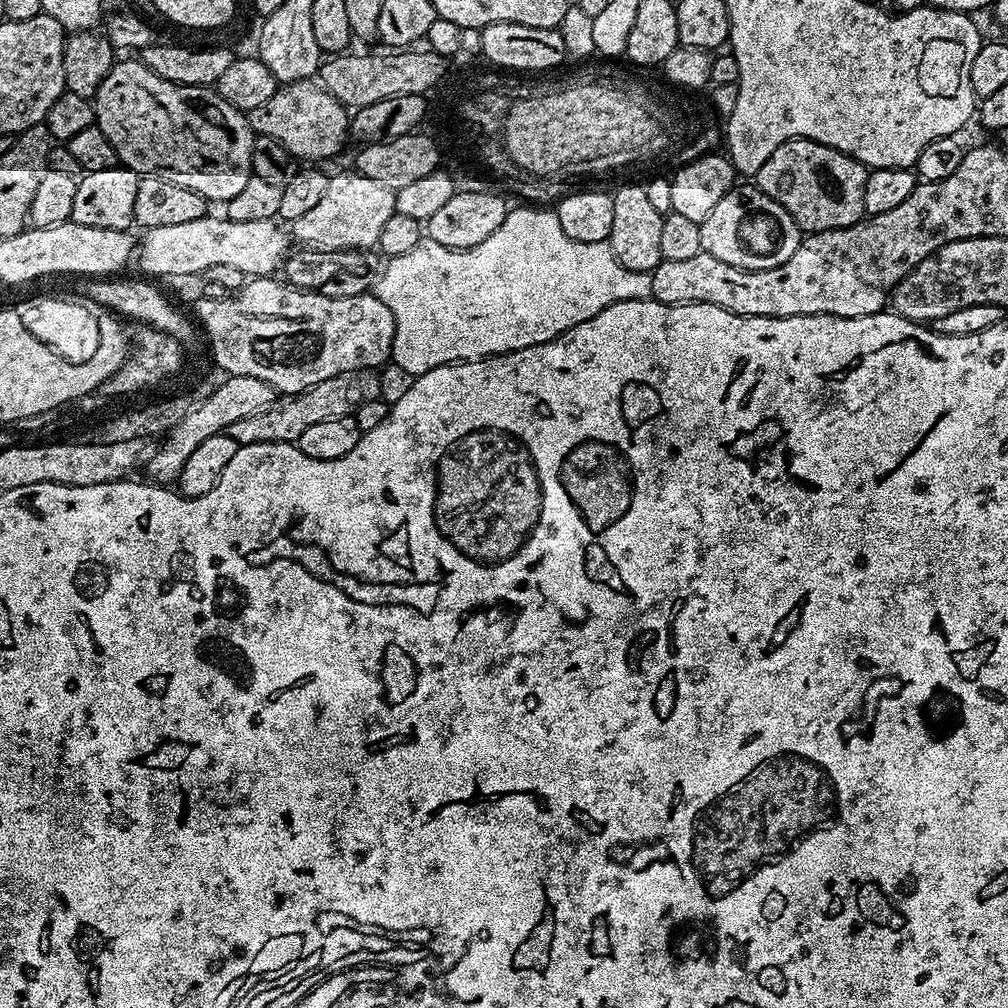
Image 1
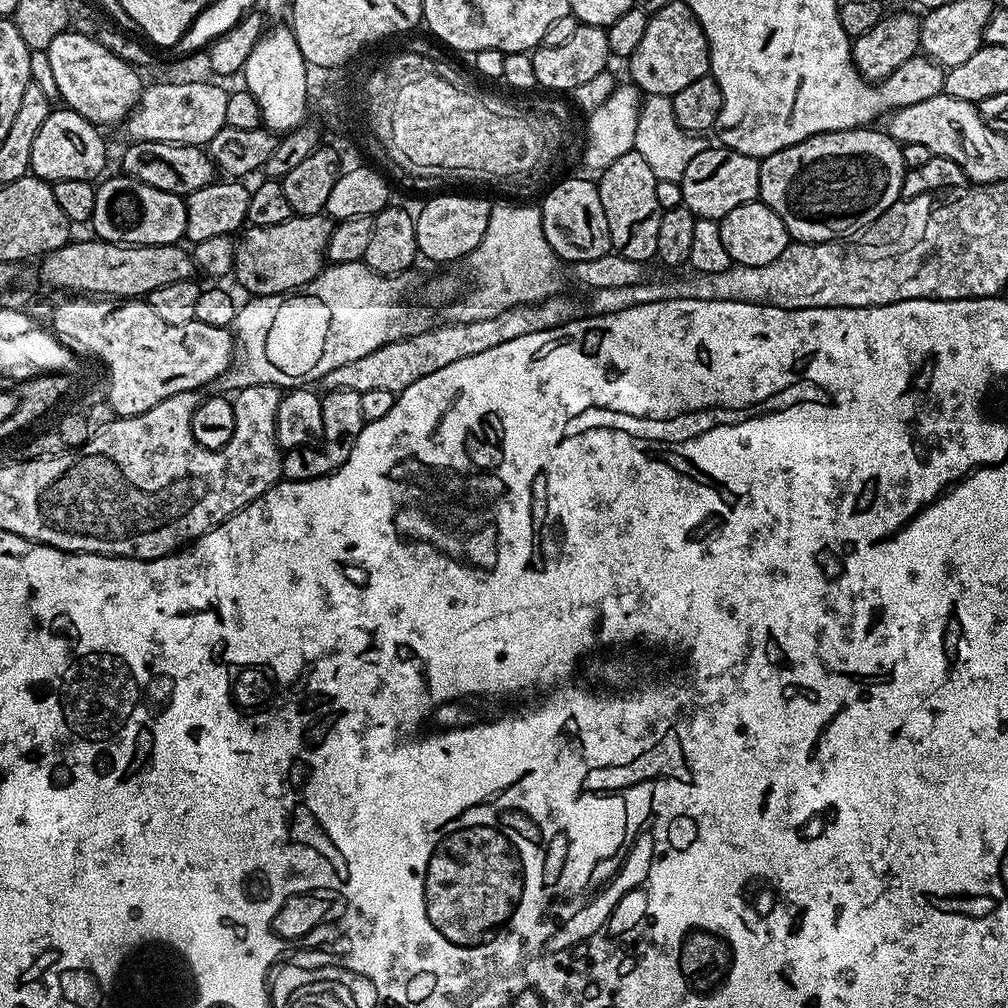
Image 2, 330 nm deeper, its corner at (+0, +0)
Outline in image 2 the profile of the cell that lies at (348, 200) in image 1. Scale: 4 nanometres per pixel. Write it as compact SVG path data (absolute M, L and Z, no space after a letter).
M294 214L286 222L278 222L278 226L245 227L236 245L234 280L256 298L283 296L303 288L325 267L333 227L333 221L324 214Z

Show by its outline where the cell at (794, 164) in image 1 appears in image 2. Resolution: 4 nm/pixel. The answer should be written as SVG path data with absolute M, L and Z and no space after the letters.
M865 126L863 128L842 130L841 132L823 132L817 136L806 138L794 146L786 146L782 150L778 150L774 154L770 154L760 160L759 199L766 206L770 206L770 210L774 210L774 214L778 214L778 218L782 218L788 235L793 241L826 242L827 240L852 238L874 223L883 212L892 212L895 209L896 200L899 201L901 199L900 191L902 190L902 182L904 181L906 171L904 166L904 149L892 136L888 135L887 131L880 130L880 132L875 132L876 130L875 127Z

